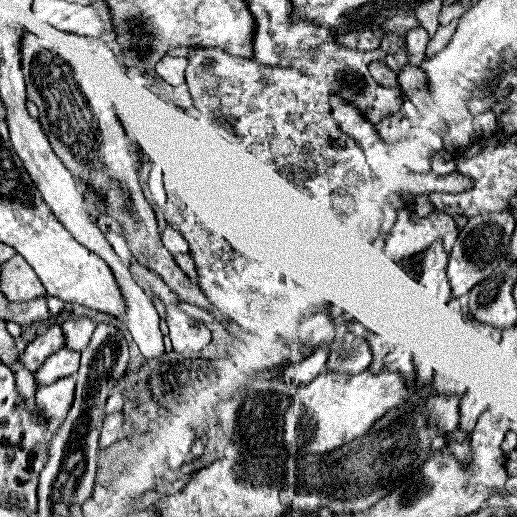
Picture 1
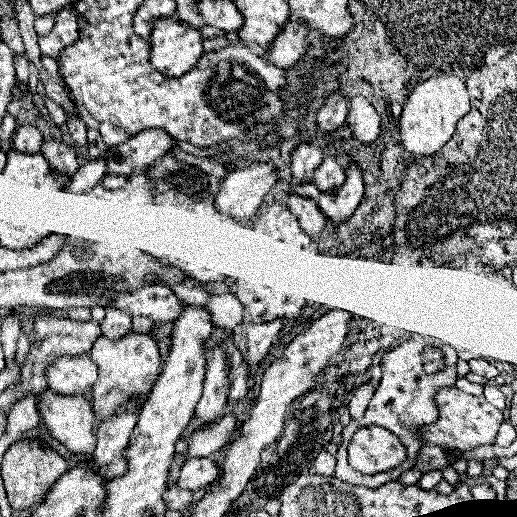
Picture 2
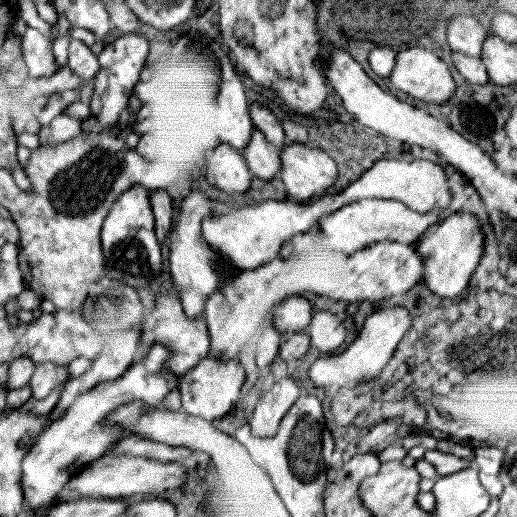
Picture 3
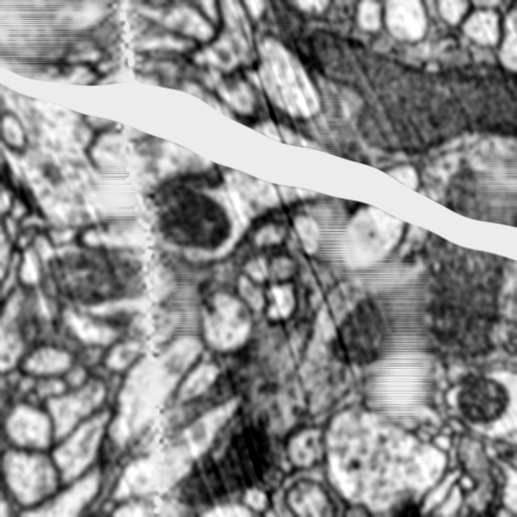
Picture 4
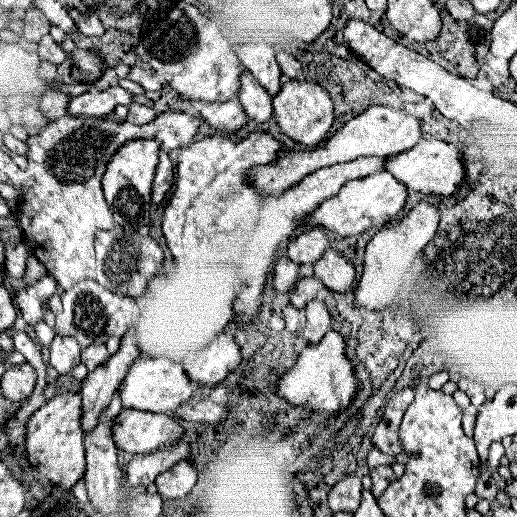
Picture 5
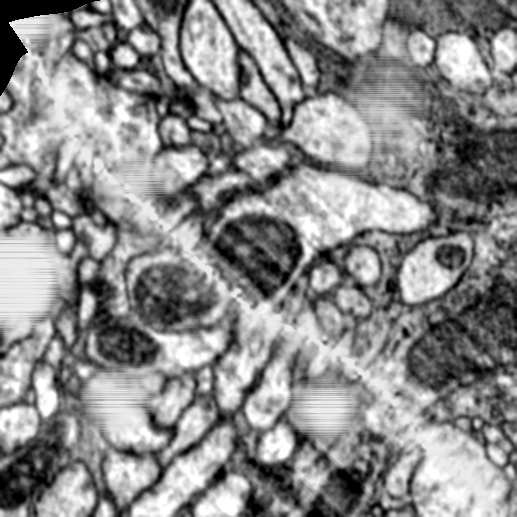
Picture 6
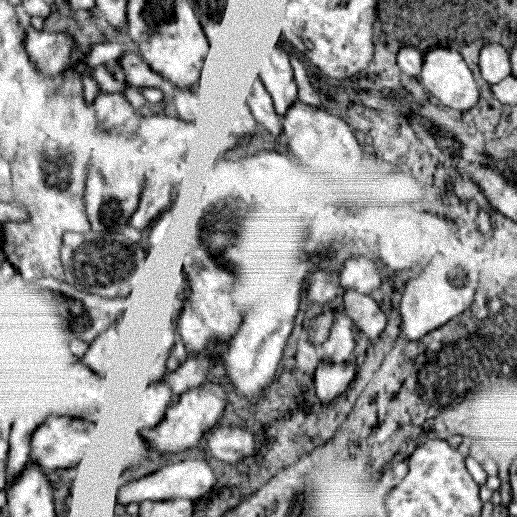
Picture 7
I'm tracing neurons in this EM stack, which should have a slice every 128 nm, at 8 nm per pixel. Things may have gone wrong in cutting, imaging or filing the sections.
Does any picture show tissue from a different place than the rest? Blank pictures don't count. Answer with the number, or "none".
1

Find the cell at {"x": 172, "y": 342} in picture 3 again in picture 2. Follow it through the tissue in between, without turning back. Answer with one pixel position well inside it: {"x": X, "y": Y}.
{"x": 134, "y": 366}

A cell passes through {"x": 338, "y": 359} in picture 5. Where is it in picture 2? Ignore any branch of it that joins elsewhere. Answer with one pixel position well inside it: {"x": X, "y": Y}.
{"x": 340, "y": 206}

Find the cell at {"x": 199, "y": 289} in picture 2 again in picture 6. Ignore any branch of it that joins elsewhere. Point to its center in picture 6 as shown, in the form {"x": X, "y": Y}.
{"x": 204, "y": 378}

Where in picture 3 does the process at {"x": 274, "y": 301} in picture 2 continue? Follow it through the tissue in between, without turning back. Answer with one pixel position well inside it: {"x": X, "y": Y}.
{"x": 279, "y": 370}

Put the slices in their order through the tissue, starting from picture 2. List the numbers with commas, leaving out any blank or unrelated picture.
2, 4, 6, 7, 5, 3

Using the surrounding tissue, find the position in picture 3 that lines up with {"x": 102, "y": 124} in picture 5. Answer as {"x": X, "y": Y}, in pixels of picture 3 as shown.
{"x": 117, "y": 148}

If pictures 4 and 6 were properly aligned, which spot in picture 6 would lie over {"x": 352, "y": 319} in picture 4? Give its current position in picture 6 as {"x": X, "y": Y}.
{"x": 422, "y": 341}

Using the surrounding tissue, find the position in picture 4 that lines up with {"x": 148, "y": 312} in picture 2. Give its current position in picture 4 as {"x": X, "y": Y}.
{"x": 95, "y": 370}

